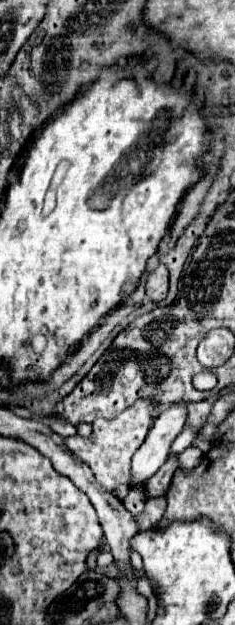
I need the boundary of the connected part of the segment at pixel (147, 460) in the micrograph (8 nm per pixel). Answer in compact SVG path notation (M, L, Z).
M178 401L172 405L166 405L152 425L144 445L134 453L132 457L132 473L134 473L134 485L144 485L166 461L170 455L172 441L178 437L186 423L188 415L188 401Z

